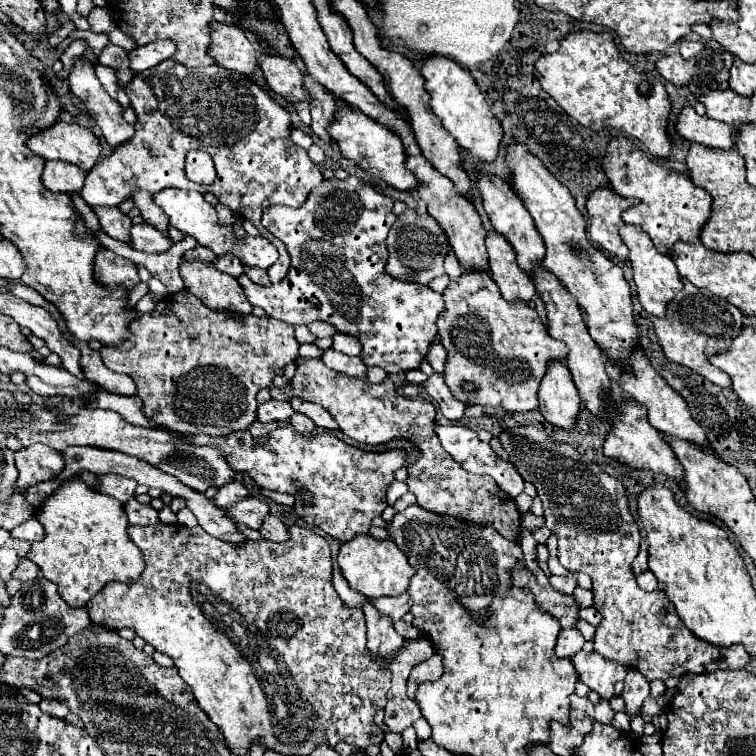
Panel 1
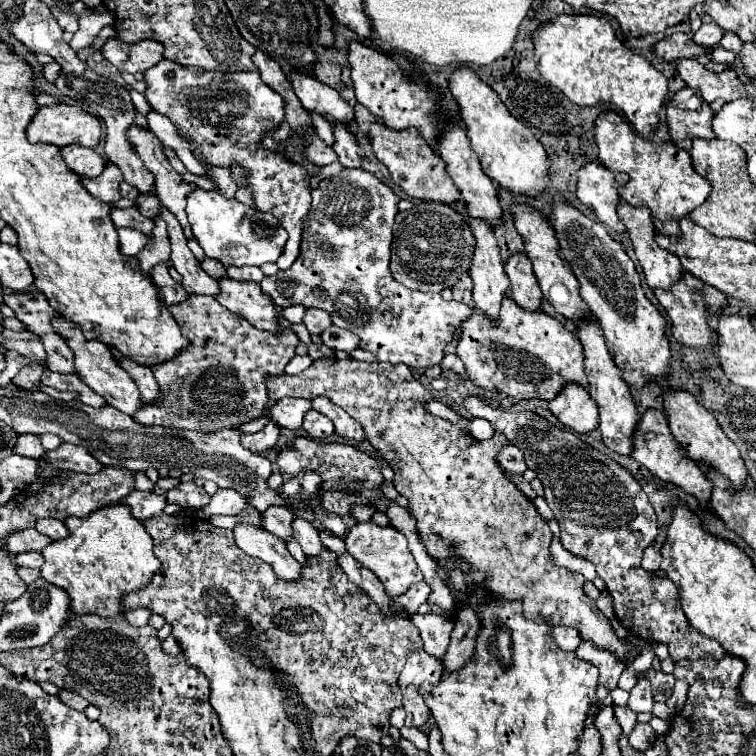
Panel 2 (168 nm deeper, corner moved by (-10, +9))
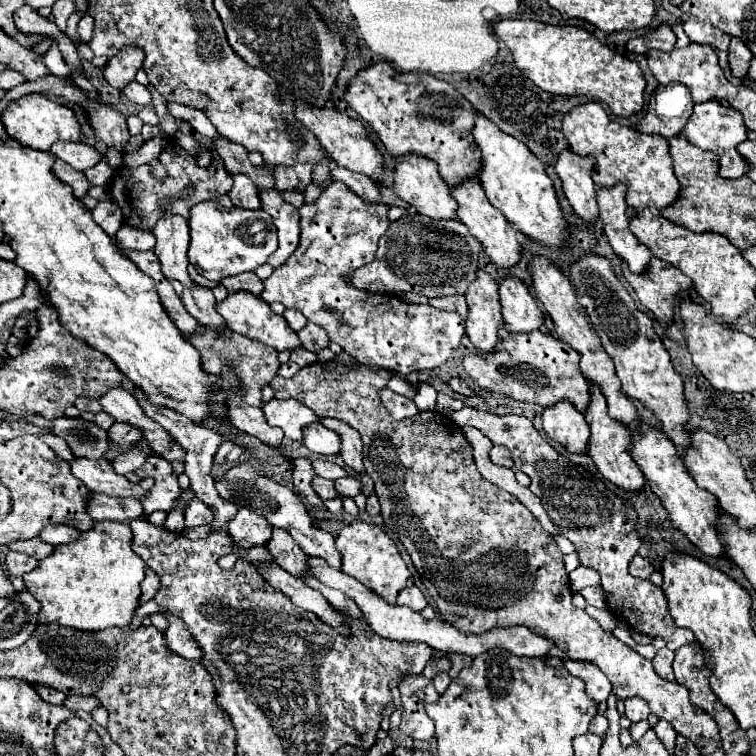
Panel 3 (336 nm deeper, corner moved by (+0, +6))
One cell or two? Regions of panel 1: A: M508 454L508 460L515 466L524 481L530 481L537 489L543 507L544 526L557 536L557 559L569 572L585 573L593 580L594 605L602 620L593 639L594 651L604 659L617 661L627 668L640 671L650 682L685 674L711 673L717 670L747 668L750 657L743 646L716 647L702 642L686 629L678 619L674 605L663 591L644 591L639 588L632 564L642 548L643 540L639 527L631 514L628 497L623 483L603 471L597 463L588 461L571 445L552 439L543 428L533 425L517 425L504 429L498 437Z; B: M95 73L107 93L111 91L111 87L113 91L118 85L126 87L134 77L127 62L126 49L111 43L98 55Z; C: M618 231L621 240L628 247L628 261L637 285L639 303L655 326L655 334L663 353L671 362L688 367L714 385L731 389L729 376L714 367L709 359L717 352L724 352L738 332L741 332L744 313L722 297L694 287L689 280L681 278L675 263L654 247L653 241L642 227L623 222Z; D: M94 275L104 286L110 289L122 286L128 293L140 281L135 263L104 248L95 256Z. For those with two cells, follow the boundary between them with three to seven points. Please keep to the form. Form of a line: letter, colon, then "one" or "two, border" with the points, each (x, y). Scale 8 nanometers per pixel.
A: one
B: two, border (97, 62), (106, 66), (115, 75), (115, 83), (117, 85)
C: two, border (682, 278), (683, 285), (666, 305), (664, 314), (660, 316), (651, 314), (649, 316)
D: one

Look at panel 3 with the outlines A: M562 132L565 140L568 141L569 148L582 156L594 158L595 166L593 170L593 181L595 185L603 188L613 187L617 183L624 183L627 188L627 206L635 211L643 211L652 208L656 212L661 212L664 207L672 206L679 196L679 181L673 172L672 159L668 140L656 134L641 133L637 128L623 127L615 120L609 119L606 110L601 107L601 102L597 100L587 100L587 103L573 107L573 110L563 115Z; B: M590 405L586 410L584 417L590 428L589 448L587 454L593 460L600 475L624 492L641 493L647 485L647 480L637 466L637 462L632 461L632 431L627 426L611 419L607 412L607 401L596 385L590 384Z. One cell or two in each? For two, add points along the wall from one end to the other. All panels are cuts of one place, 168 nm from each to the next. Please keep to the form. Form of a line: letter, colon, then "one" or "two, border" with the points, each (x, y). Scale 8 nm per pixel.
A: one
B: one

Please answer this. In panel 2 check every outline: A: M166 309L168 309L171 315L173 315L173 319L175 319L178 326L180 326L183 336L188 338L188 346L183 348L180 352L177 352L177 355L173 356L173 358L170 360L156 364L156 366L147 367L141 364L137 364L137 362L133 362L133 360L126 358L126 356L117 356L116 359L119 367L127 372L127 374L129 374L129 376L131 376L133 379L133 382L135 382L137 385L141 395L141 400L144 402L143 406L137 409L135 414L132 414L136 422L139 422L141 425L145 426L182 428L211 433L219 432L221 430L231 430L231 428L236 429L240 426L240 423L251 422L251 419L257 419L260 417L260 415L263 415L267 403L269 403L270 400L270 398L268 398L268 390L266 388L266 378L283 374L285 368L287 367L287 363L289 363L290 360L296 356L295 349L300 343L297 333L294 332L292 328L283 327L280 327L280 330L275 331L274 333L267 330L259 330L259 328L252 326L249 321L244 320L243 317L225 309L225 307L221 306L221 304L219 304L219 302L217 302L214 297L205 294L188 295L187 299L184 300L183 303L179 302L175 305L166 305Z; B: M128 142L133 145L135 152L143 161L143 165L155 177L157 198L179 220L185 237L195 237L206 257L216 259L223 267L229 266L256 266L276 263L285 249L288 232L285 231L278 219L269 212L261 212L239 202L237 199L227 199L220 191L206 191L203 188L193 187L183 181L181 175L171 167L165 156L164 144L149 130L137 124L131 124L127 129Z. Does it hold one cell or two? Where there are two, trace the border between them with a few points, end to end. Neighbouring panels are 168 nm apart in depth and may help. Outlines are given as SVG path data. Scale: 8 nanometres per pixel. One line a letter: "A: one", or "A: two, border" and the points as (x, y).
A: two, border (150, 367), (158, 386), (160, 398), (149, 404), (144, 403)
B: two, border (193, 187), (185, 198), (186, 217), (193, 235)

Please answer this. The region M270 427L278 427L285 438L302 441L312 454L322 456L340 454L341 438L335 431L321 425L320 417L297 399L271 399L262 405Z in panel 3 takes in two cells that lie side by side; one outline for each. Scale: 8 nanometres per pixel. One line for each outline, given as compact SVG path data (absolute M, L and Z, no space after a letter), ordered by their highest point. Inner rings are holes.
M271 399L262 405L263 414L270 427L278 427L285 438L302 441L304 427L320 422L320 417L297 399Z
M321 422L311 423L311 425L304 427L302 443L310 453L322 456L336 456L340 454L342 447L341 438L337 433L321 425Z

